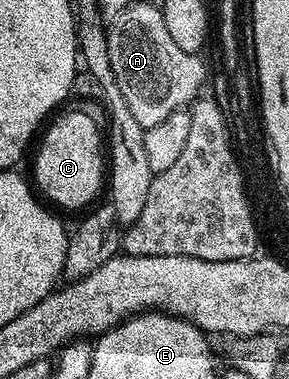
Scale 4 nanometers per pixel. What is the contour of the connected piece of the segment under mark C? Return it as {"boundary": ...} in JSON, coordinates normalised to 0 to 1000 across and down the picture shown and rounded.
{"boundary":[[[273,285],[208,301],[201,298],[152,335],[156,356],[149,356],[152,343],[138,356],[142,388],[131,391],[128,420],[114,427],[114,459],[128,467],[121,491],[159,525],[173,522],[166,530],[187,546],[228,544],[239,554],[266,554],[277,544],[304,546],[311,541],[304,533],[346,501],[353,509],[356,483],[370,470],[370,417],[356,404],[356,343],[304,306],[287,306]]]}

